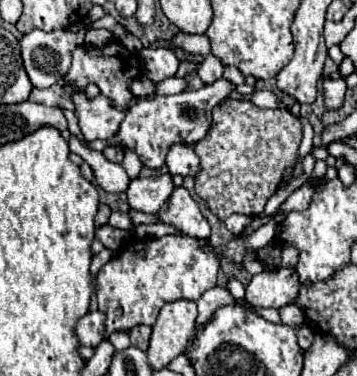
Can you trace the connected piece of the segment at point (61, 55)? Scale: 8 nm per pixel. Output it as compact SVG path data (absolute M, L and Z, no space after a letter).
M34 29L30 33L26 33L20 39L20 47L22 47L22 59L24 59L24 69L32 81L34 87L44 89L54 85L70 67L70 53L74 51L74 47L78 47L80 43L84 43L84 31L80 33L70 33L66 29L58 29L58 31L42 31L42 29Z

